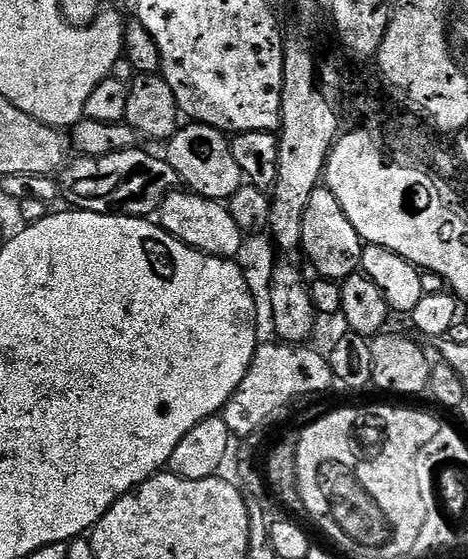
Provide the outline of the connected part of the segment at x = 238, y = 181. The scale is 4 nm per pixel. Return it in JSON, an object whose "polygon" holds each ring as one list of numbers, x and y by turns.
{"polygon":[[198,123,184,124,176,129,170,141,166,142,165,149,165,160,171,164,173,171,177,171,180,182,190,192,205,199,226,203,245,183,241,167,237,167,237,159,233,159,228,134,219,129]]}

